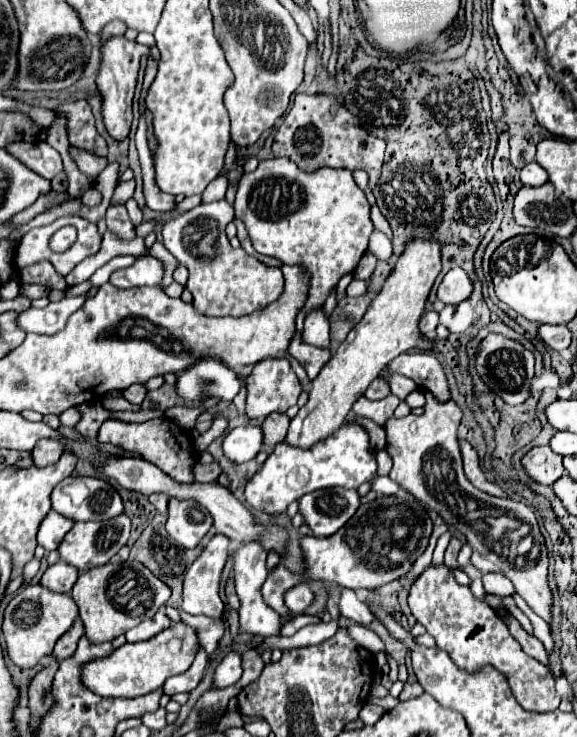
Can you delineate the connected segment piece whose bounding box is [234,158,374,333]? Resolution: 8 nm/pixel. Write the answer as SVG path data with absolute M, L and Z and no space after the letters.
M288 158L260 160L254 172L244 174L236 190L234 210L246 224L258 254L300 266L304 274L310 276L306 306L302 306L296 316L299 333L306 314L318 310L340 278L356 270L366 254L368 238L374 232L370 204L364 190L356 184L352 170L322 168L316 172L302 172L294 162L288 162Z

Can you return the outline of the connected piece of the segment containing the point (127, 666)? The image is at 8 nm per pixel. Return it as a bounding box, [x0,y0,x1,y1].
[82,622,198,698]

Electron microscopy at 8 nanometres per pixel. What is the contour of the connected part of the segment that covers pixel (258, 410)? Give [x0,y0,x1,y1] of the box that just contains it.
[246,358,302,418]

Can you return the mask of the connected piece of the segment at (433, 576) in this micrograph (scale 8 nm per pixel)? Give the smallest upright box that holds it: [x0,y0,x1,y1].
[408,566,560,712]

